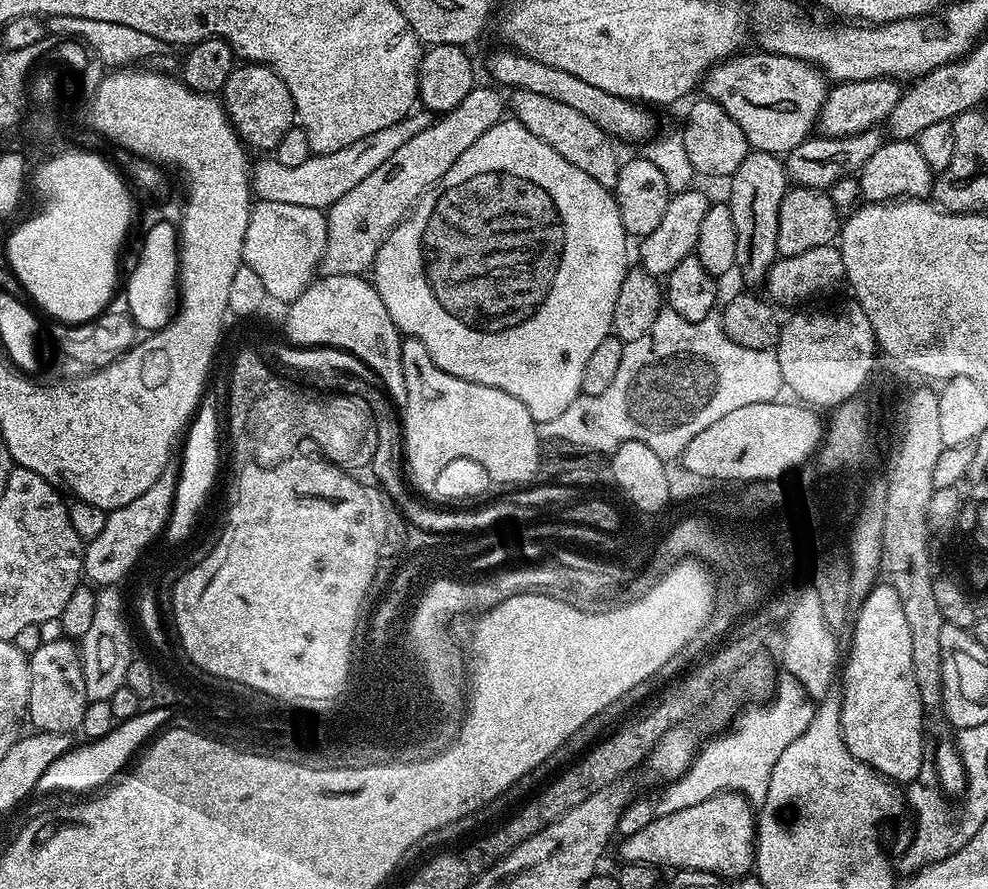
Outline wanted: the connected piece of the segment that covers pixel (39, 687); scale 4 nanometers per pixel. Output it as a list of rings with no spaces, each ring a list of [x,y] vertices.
[[[59,638],[60,640],[45,639],[43,644],[38,646],[29,659],[29,704],[27,719],[31,722],[32,728],[41,732],[62,732],[72,734],[77,731],[84,717],[84,711],[89,706],[89,698],[86,694],[86,682],[82,678],[82,662],[80,661],[79,647],[71,639]]]

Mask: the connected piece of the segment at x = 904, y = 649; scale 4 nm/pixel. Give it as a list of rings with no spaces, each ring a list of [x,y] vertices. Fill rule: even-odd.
[[[887,582],[877,583],[865,600],[859,601],[852,628],[852,649],[848,661],[843,661],[844,692],[840,697],[840,721],[842,738],[854,754],[866,766],[891,780],[897,786],[907,786],[918,778],[926,763],[924,757],[924,719],[926,713],[922,706],[922,694],[918,694],[918,682],[914,682],[914,662],[910,651],[910,626],[902,611],[902,598]]]

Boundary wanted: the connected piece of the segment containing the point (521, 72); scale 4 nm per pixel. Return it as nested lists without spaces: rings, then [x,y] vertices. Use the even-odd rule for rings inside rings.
[[[501,48],[492,53],[486,60],[486,68],[497,81],[497,85],[510,86],[513,89],[531,90],[534,94],[545,95],[556,102],[571,106],[580,114],[586,114],[591,121],[598,125],[608,135],[619,138],[646,137],[654,128],[654,120],[643,105],[635,101],[620,98],[618,95],[607,94],[606,91],[590,86],[582,78],[577,78],[564,70],[555,70],[552,66],[538,62],[522,55],[515,49]],[[500,83],[500,84],[499,84]]]

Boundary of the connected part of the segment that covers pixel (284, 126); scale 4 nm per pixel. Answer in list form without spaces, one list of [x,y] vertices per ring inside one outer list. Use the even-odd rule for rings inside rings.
[[[244,62],[233,68],[230,78],[226,78],[222,103],[232,129],[249,149],[275,150],[278,142],[282,142],[282,134],[286,134],[286,130],[297,123],[294,98],[290,90],[286,90],[286,82],[282,82],[276,71],[265,64]]]

